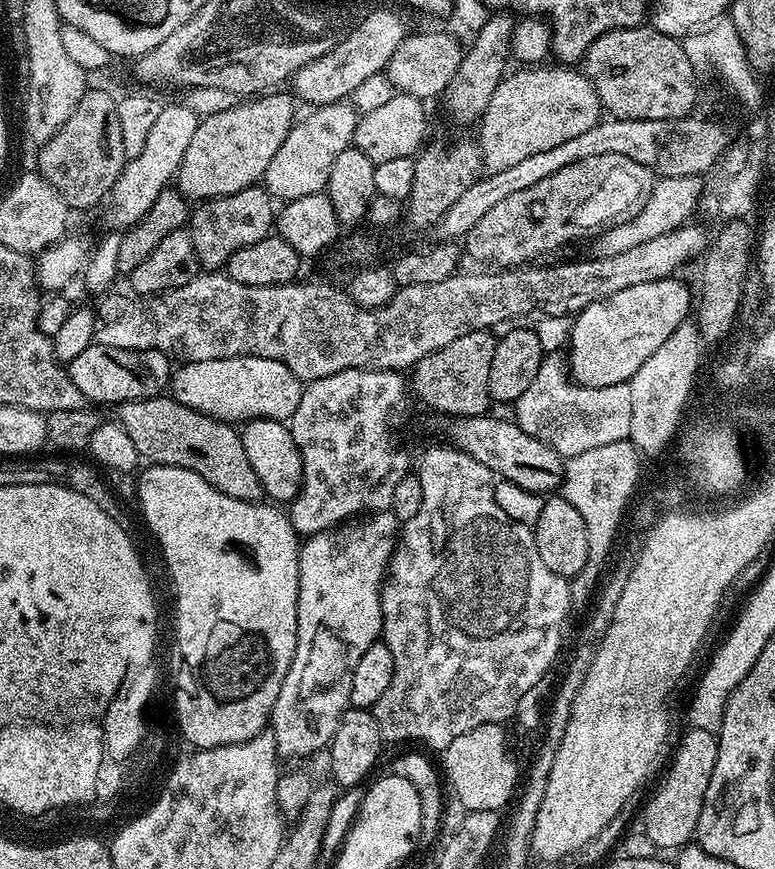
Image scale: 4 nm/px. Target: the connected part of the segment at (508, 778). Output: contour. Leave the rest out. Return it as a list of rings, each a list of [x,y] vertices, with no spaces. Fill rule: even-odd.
[[[483,724],[454,738],[454,742],[450,742],[450,746],[442,750],[443,779],[450,788],[452,783],[451,791],[458,798],[462,798],[462,806],[466,806],[467,811],[500,812],[504,807],[505,809],[509,807],[517,791],[516,764],[508,757],[508,748],[504,745],[508,736],[504,730],[506,730],[504,724]],[[512,791],[514,791],[513,796]],[[508,799],[510,799],[509,804]]]

